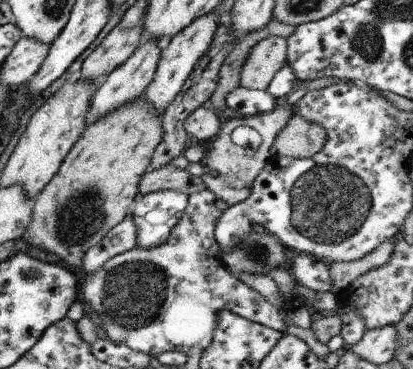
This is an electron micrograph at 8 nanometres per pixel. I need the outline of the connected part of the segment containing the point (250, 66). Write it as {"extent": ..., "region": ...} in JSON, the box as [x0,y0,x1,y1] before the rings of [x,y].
{"extent":[239,35,286,91],"region":[[[270,35],[259,40],[250,48],[239,72],[239,86],[266,91],[274,74],[284,66],[286,39]]]}

